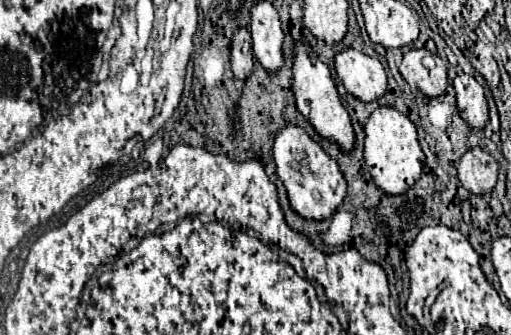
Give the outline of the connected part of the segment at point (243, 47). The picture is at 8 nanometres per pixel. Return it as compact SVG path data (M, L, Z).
M239 27L231 39L231 69L237 79L247 79L253 71L253 47L247 27Z

